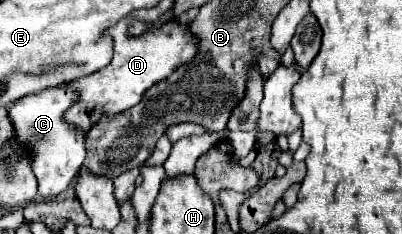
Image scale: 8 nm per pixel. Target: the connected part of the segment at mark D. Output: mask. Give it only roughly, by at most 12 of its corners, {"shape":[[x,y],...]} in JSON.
{"shape":[[170,21],[128,37],[108,29],[114,59],[72,81],[68,121],[90,129],[140,103],[156,81],[190,61],[196,41]]}

